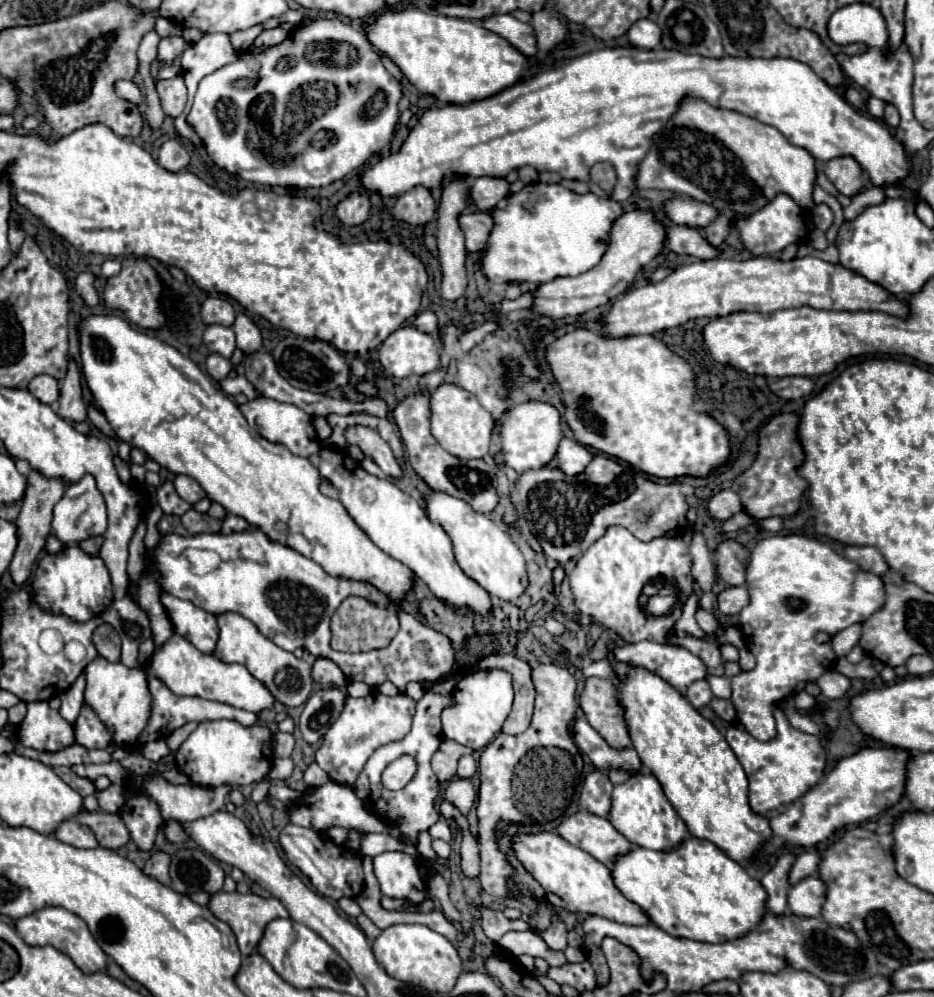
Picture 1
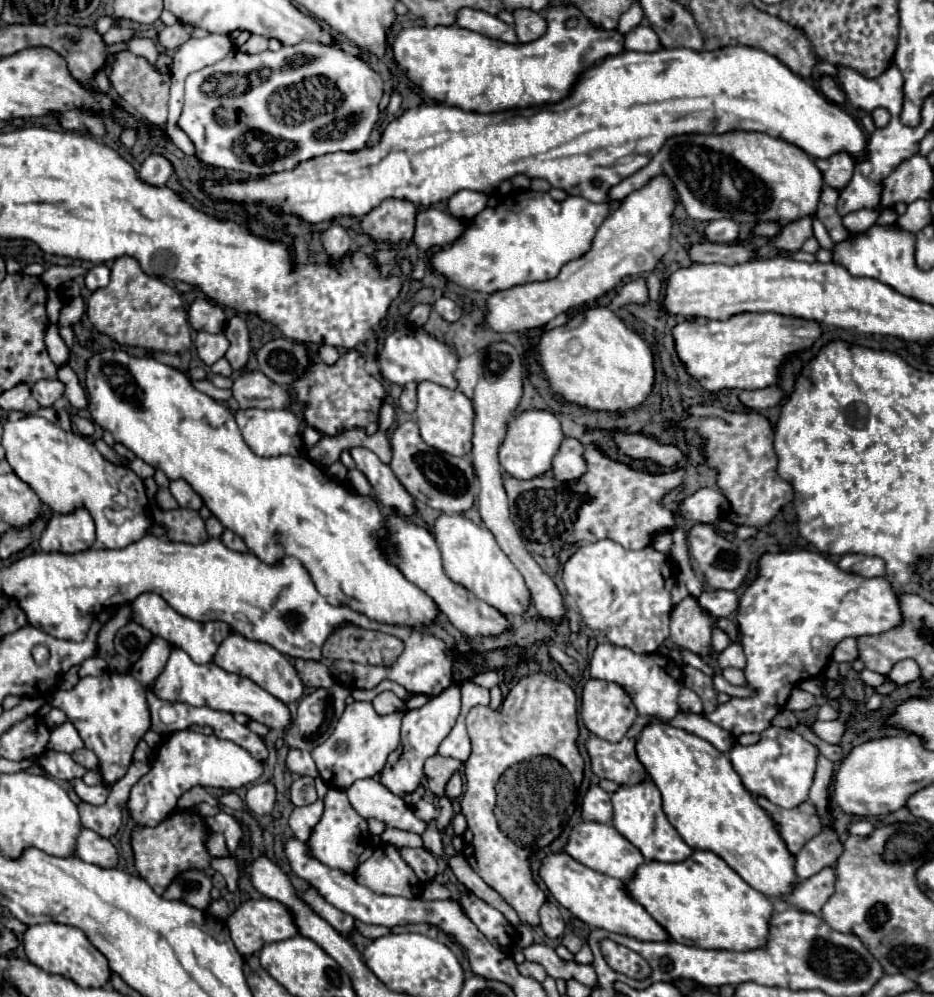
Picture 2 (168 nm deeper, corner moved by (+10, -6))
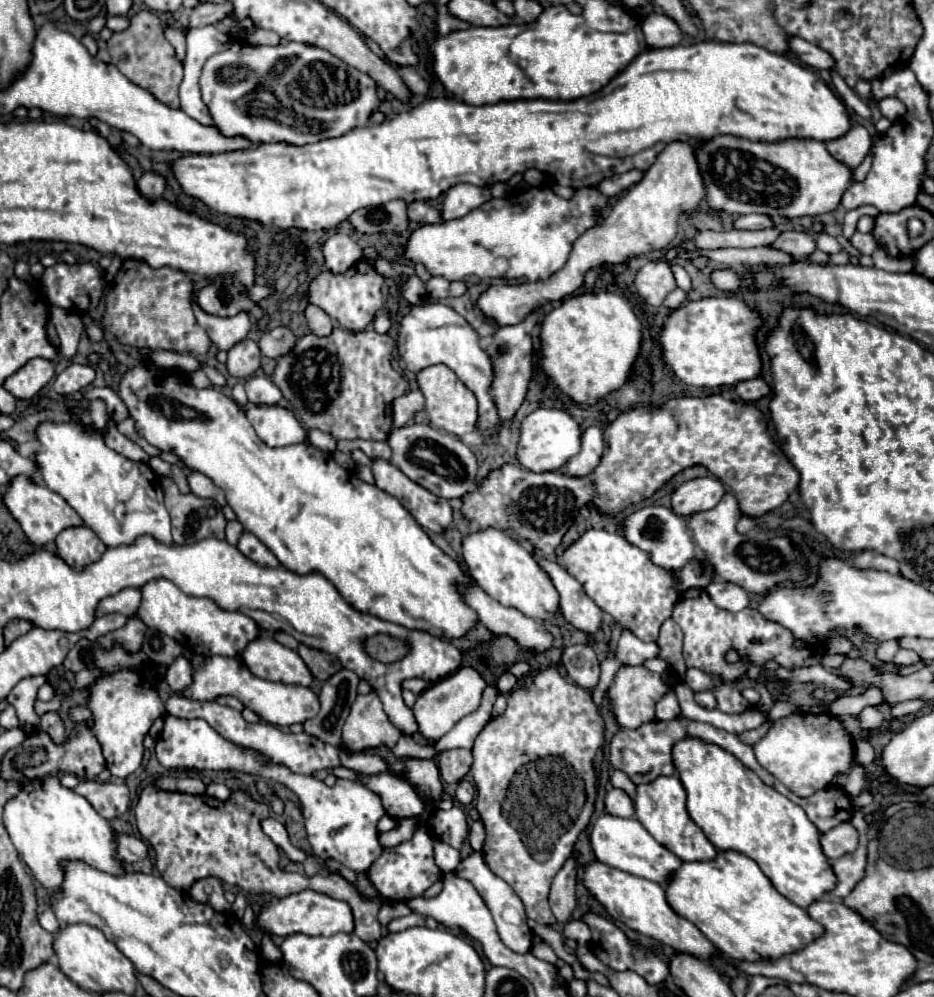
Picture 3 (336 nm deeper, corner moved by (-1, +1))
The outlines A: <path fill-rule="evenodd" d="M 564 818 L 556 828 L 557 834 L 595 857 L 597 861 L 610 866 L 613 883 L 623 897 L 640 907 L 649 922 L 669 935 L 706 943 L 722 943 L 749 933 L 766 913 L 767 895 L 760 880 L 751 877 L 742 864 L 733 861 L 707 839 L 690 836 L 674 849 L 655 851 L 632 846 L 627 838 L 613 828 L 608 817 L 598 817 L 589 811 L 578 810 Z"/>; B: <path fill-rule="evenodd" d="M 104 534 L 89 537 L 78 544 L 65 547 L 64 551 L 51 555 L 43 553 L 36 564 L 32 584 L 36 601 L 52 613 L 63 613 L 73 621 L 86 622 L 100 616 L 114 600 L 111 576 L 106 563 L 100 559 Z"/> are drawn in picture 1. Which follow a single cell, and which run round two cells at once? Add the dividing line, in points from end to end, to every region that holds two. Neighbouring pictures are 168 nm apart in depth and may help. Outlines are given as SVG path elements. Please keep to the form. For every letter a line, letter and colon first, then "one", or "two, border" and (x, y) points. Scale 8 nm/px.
A: two, border (632, 846), (626, 852), (619, 853), (610, 865)
B: two, border (77, 546), (87, 554), (99, 557)

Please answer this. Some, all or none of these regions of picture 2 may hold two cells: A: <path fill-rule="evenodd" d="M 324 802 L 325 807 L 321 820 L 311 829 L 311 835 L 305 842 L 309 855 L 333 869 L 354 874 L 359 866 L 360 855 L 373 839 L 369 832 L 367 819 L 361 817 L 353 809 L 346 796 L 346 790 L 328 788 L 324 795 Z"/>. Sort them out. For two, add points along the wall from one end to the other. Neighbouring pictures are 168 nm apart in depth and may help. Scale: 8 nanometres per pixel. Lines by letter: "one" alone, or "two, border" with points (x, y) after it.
A: one

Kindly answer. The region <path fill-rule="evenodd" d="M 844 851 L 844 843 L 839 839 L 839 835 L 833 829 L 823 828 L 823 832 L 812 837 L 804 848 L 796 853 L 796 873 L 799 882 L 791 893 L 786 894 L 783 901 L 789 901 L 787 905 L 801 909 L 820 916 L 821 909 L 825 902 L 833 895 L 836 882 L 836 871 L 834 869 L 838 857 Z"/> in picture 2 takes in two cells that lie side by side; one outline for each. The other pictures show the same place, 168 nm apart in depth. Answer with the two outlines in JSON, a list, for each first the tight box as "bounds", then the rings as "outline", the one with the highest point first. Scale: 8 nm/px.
[{"bounds":[796,828,844,880],"outline":[[[823,828],[823,832],[812,837],[804,848],[796,853],[796,873],[798,880],[816,875],[825,867],[834,866],[844,851],[844,843],[833,829]]]},{"bounds":[783,866,836,916],"outline":[[[834,866],[825,867],[816,875],[800,880],[783,901],[787,905],[820,916],[825,902],[833,895],[836,882]]]}]

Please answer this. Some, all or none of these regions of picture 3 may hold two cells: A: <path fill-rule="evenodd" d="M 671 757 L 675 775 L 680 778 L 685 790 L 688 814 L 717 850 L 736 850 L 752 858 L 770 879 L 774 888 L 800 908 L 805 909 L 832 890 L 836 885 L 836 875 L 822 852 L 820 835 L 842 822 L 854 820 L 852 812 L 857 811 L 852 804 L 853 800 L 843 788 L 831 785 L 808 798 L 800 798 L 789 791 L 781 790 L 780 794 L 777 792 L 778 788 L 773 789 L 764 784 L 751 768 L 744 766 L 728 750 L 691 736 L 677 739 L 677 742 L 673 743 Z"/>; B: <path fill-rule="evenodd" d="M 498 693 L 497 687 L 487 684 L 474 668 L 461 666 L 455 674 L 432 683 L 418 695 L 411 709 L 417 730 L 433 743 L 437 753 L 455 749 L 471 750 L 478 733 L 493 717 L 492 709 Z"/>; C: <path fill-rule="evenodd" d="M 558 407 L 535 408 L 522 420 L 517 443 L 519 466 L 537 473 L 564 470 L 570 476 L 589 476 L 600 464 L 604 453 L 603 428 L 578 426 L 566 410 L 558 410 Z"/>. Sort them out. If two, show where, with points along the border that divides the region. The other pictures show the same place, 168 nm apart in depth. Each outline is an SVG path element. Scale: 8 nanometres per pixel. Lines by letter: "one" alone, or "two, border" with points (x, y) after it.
A: two, border (784, 792), (787, 797), (803, 810), (820, 834)
B: two, border (487, 684), (482, 690), (477, 707), (464, 715), (443, 736), (433, 743)
C: two, border (582, 427), (579, 450), (565, 463), (564, 469)

